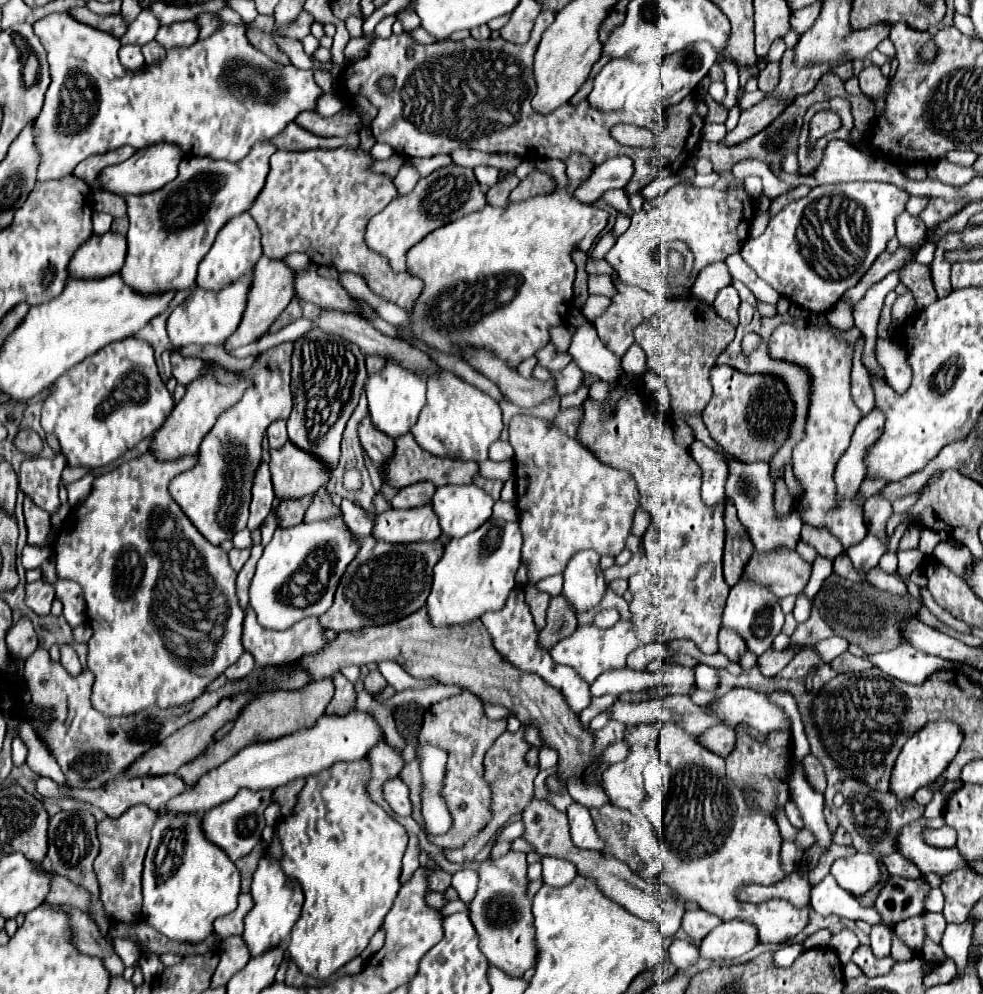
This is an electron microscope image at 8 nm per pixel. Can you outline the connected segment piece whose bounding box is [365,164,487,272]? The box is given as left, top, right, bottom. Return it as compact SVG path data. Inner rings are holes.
M449 164L435 170L427 178L421 178L413 192L395 198L383 212L379 212L375 220L369 222L365 240L373 252L389 258L389 264L391 268L395 268L395 272L405 272L405 252L411 246L421 242L429 232L485 206L485 192L481 190L481 184L477 182L473 170Z

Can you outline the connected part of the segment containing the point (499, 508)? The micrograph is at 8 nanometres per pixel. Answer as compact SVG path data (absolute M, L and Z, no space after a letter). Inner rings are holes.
M495 502L493 506L493 516L499 520L517 520L519 518L519 510L517 510L517 502Z

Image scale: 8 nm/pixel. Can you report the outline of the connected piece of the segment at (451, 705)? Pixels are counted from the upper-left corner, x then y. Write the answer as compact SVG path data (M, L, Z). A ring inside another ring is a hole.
M467 690L459 696L445 698L427 708L419 734L419 744L431 744L447 752L447 772L441 796L445 798L449 814L453 816L453 826L449 828L447 834L441 836L425 834L431 844L441 848L461 848L471 836L475 836L475 832L481 832L487 820L491 818L489 812L491 790L483 780L483 756L491 748L493 740L499 734L503 734L505 724L507 720L489 720L483 712L481 700ZM461 804L465 804L465 810L459 808Z

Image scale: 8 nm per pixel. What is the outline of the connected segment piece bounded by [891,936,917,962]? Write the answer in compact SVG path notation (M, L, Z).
M893 936L893 948L891 948L891 956L895 958L895 962L897 962L897 958L913 958L917 952L913 952L907 944L903 944L903 940L899 940L897 936Z

